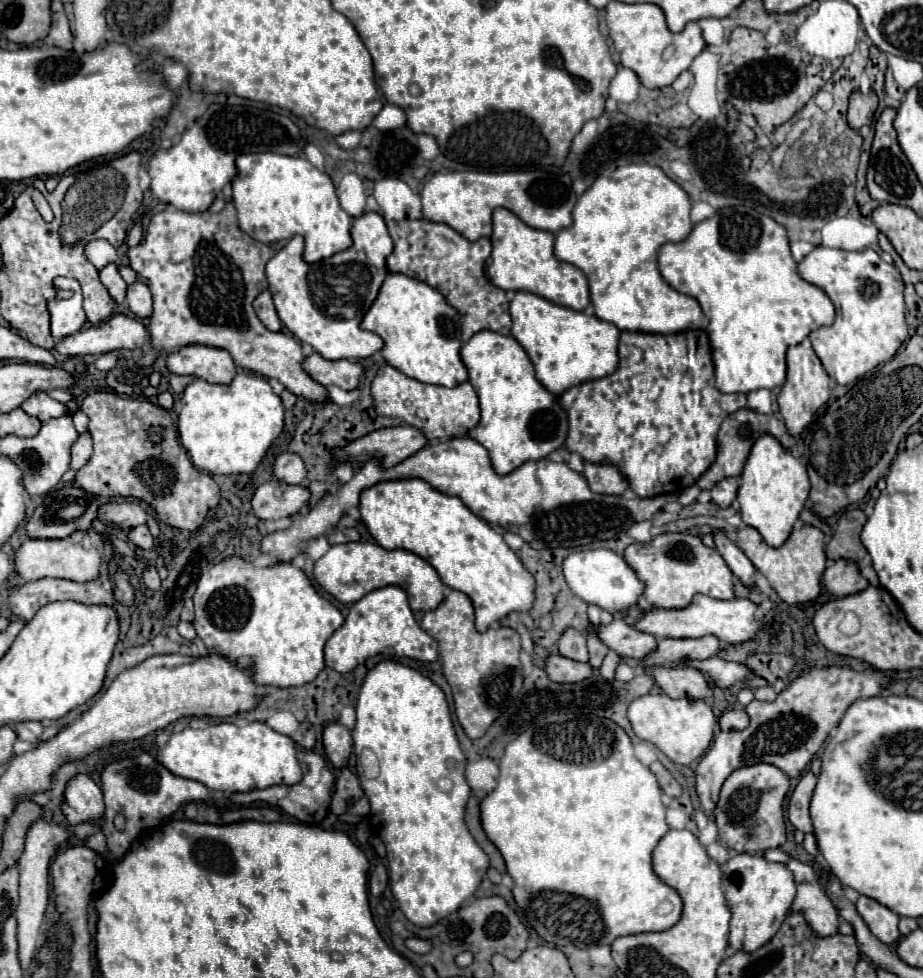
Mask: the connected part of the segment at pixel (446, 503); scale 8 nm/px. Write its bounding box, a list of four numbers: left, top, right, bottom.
[359,481,535,633]

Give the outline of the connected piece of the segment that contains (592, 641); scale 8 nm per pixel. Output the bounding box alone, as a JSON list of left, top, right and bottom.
[587,633,609,667]

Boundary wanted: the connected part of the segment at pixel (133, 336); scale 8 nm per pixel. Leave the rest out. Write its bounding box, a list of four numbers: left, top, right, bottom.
[55,313,149,355]

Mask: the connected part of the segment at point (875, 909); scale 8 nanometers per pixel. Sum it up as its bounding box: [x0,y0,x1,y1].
[855,897,899,945]

